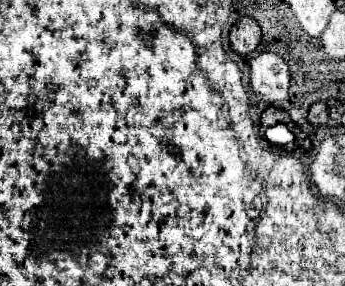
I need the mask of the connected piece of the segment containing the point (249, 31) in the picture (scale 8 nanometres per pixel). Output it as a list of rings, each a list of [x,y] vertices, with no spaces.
[[[240,16],[236,24],[230,28],[230,46],[240,56],[248,56],[252,50],[256,50],[260,40],[260,26],[250,16]]]

